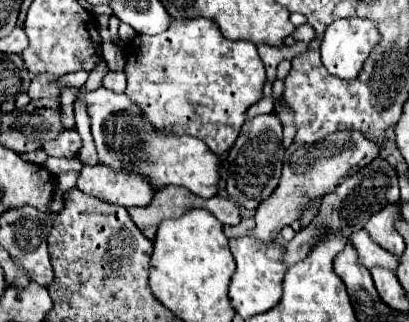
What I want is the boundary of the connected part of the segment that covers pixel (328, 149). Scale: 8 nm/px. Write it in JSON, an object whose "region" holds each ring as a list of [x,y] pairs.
{"region":[[[336,131],[328,135],[326,139],[312,143],[312,145],[292,143],[284,151],[284,167],[282,167],[282,177],[280,177],[278,187],[256,209],[256,229],[252,237],[260,241],[274,241],[276,235],[282,231],[282,227],[292,225],[294,221],[302,219],[304,213],[314,203],[318,203],[324,195],[336,189],[338,181],[354,175],[358,169],[366,167],[372,159],[376,159],[378,149],[380,149],[378,145],[368,141],[358,131]]]}

